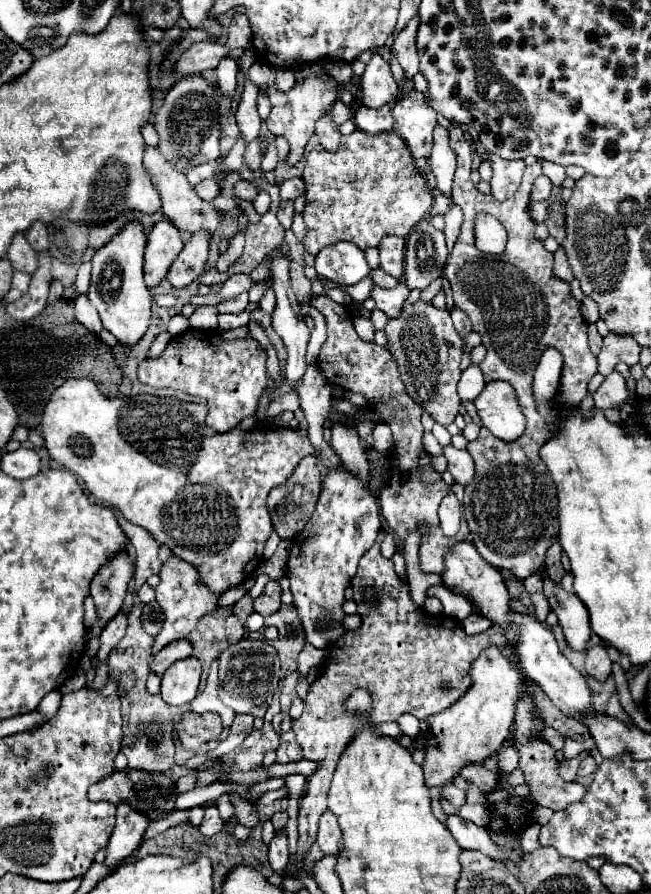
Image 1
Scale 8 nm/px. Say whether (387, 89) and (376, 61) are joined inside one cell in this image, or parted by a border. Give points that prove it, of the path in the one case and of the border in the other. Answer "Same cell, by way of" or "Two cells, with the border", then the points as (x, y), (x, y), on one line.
Same cell, by way of (374, 73)

